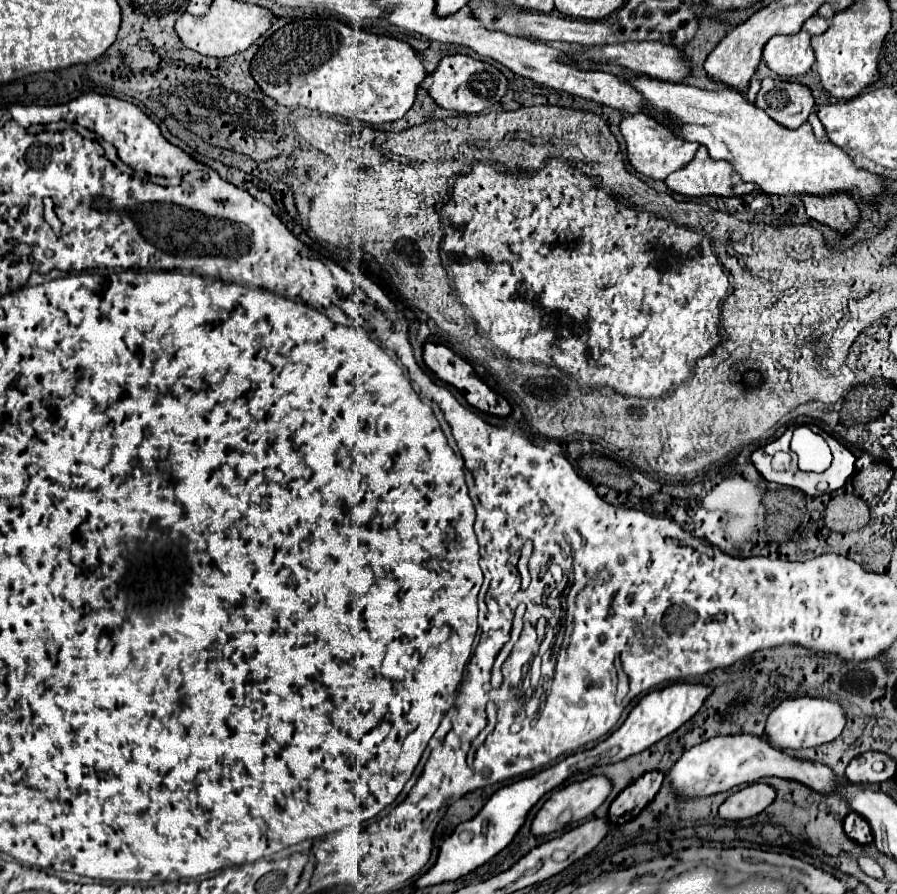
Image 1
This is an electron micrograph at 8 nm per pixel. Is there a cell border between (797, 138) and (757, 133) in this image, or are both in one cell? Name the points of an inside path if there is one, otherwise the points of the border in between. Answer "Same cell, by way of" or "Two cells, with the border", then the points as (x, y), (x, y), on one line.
Same cell, by way of (777, 132)

